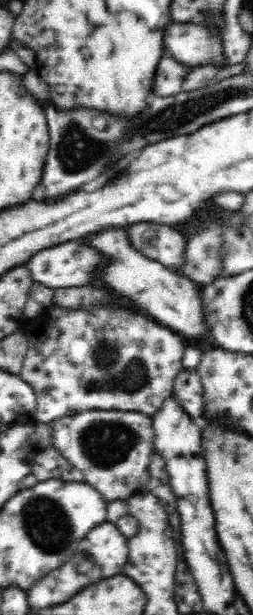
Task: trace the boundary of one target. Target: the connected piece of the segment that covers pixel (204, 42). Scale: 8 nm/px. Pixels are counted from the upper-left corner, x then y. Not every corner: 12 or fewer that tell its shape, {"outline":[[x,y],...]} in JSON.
{"outline":[[170,21],[163,50],[192,67],[224,68],[223,44],[201,24]]}

